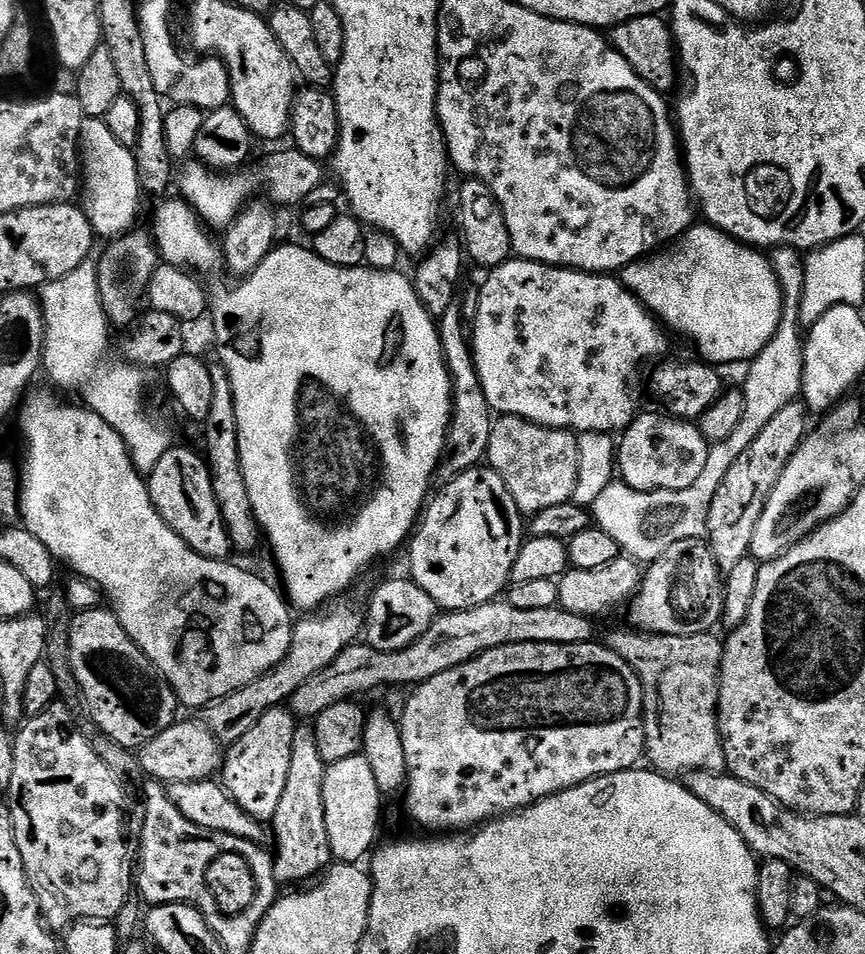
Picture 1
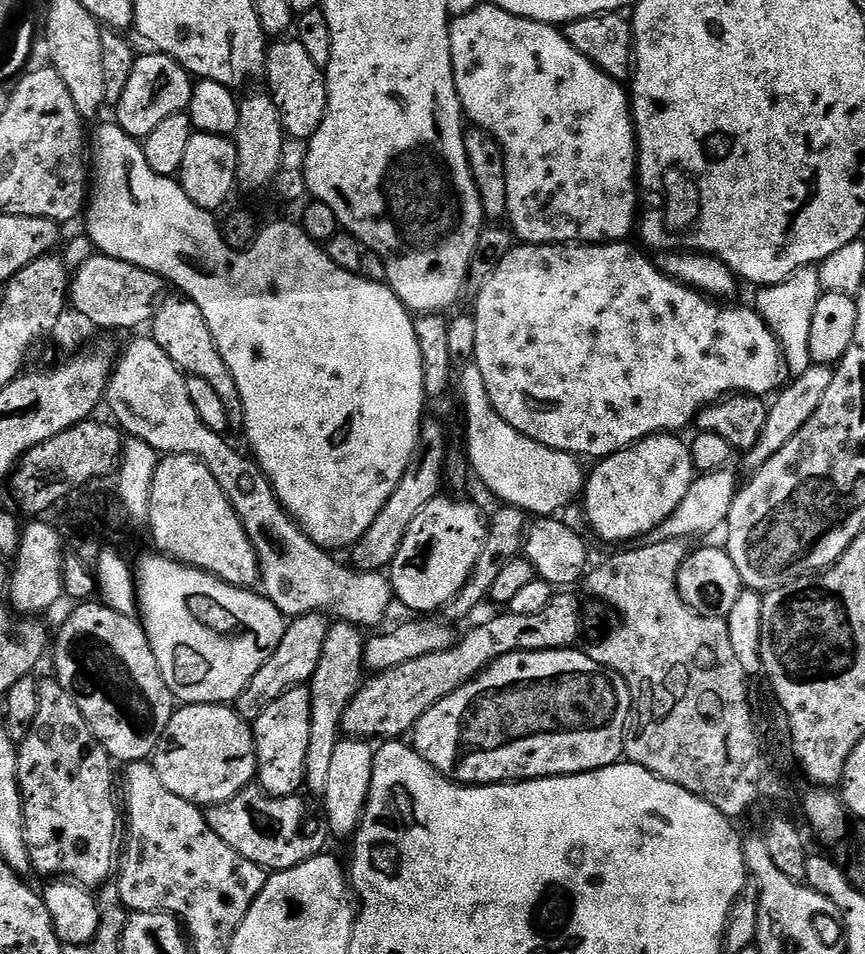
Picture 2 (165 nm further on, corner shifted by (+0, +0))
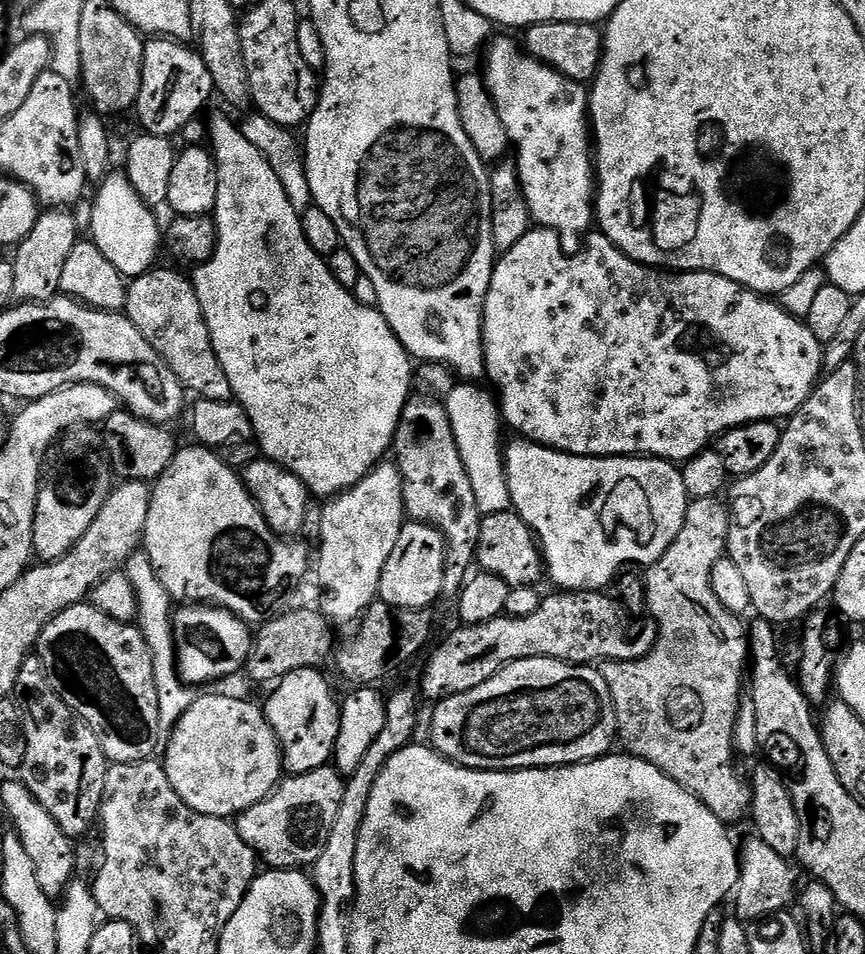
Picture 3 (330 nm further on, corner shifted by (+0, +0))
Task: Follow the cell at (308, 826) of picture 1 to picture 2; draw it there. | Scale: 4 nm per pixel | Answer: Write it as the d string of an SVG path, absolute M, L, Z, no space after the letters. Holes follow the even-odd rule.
M336 622L329 627L322 646L321 658L317 669L307 685L310 696L310 748L306 750L306 764L304 779L310 789L323 790L326 786L326 777L330 775L330 761L334 755L334 746L342 738L340 722L346 706L360 689L362 677L365 675L364 641L361 629L354 624Z

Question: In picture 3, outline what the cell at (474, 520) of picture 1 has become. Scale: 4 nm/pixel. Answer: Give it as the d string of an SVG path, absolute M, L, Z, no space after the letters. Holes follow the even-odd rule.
M405 523L398 546L382 570L379 599L394 608L431 609L444 590L444 536L428 524Z

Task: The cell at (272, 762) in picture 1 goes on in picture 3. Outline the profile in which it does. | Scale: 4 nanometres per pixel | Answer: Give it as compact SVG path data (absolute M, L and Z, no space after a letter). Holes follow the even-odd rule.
M319 667L294 670L281 676L271 689L268 701L263 701L264 716L276 735L284 758L283 771L289 776L301 776L325 767L332 760L338 738L341 701L336 700L332 684Z

